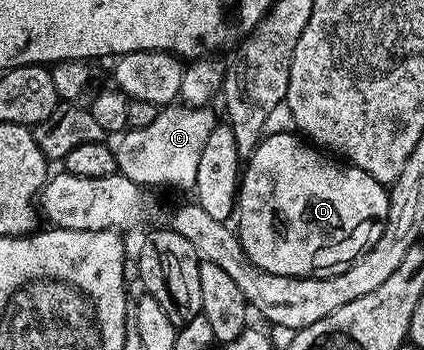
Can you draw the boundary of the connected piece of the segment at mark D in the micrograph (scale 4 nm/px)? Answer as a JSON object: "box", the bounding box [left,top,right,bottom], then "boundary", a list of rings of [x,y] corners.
{"box":[236,132,389,277],"boundary":[[[296,132],[271,133],[247,158],[239,181],[236,208],[239,210],[239,217],[241,213],[241,246],[252,261],[260,264],[263,271],[288,277],[321,275],[356,261],[383,235],[389,214],[386,186],[371,179],[367,171],[326,155]]]}

